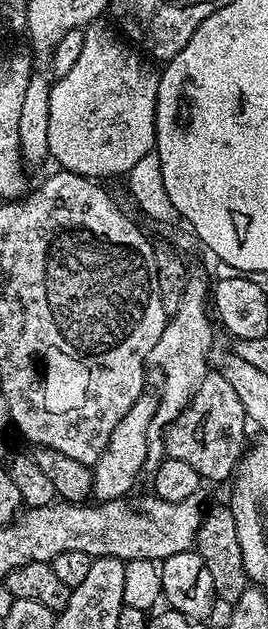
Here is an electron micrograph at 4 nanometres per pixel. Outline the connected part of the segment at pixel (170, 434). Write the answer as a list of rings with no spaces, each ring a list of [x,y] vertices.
[[[211,369],[203,377],[199,389],[195,389],[183,413],[179,413],[172,425],[165,428],[165,454],[170,459],[191,465],[203,481],[209,482],[210,479],[213,483],[221,483],[226,478],[226,482],[236,472],[237,464],[247,450],[245,427],[243,401],[239,401],[231,384],[218,371]]]

